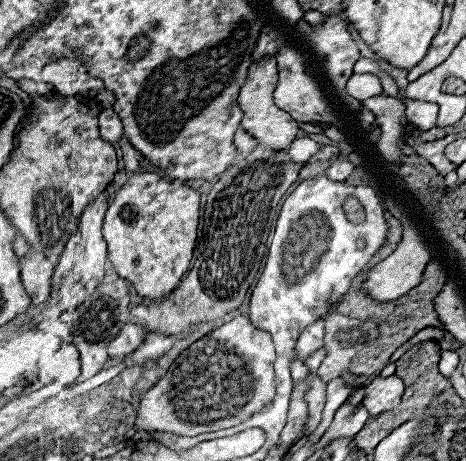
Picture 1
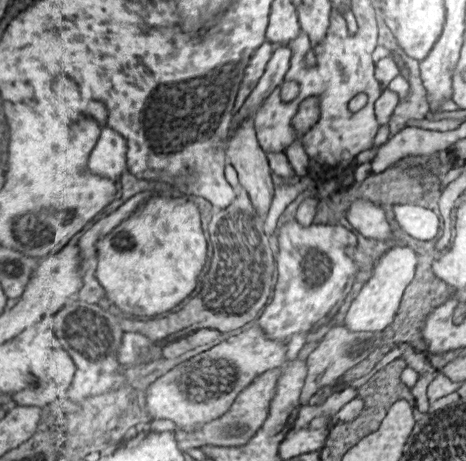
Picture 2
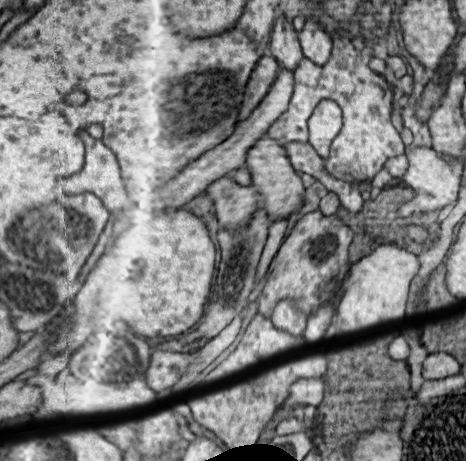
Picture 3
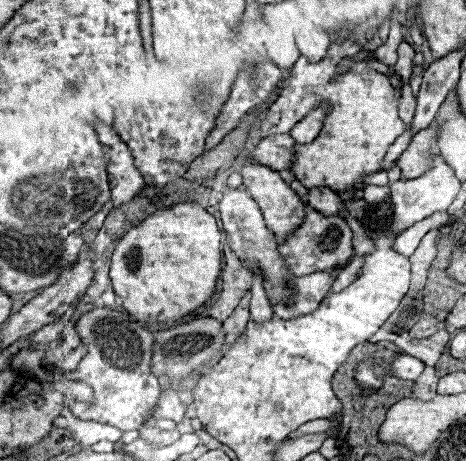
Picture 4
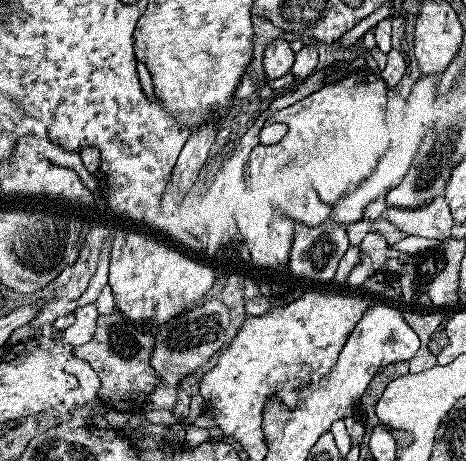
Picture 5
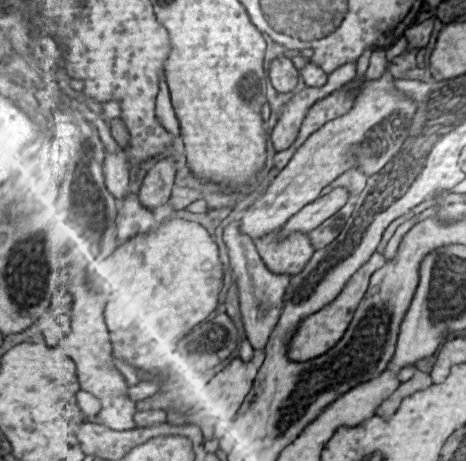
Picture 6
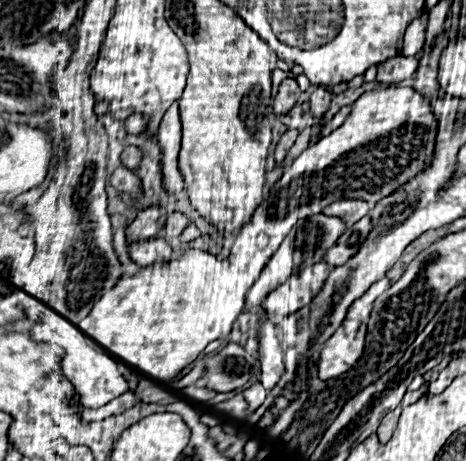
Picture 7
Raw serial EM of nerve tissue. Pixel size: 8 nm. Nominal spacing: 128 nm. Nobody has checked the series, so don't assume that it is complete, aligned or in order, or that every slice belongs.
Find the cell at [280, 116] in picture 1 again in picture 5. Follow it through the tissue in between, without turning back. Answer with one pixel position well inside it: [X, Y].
[269, 243]

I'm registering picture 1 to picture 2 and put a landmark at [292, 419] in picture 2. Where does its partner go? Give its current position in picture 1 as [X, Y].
[311, 417]

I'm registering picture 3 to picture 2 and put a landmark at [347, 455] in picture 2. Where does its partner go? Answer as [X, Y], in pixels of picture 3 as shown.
[341, 437]

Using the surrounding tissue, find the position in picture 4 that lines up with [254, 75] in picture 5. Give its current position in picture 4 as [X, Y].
[269, 70]

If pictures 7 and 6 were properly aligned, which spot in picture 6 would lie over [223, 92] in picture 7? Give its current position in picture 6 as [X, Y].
[217, 81]

